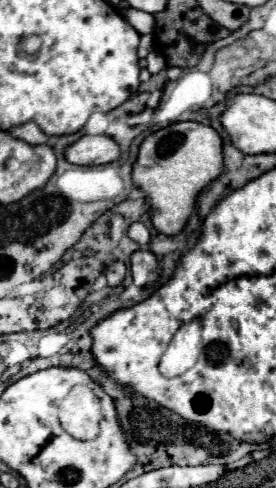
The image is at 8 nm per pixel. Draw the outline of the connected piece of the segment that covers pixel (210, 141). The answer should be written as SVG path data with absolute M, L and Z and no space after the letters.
M174 122L150 134L138 154L132 178L134 184L146 192L150 216L156 230L174 236L184 230L194 214L202 190L224 174L224 152L220 134L200 122Z

